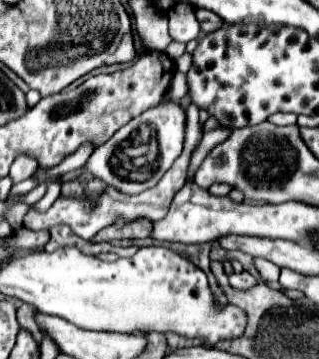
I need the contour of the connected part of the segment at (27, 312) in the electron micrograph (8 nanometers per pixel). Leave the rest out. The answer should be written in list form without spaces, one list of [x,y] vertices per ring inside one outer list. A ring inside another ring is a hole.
[[[23,301],[17,303],[17,319],[19,319],[19,325],[23,329],[31,331],[33,337],[37,339],[37,343],[39,343],[41,341],[41,331],[39,331],[39,325],[35,323],[35,315],[37,315],[35,307],[31,307],[29,303],[23,303]]]

